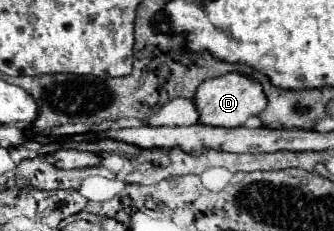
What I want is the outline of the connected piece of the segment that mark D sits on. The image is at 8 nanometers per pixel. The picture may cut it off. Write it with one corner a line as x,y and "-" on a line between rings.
229,72
211,80
205,80
197,92
195,92
195,106
201,114
199,122
207,126
227,126
237,128
243,126
249,116
257,116
267,106
267,96
263,92
263,86
239,72

